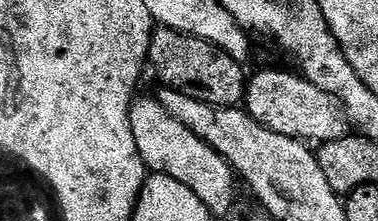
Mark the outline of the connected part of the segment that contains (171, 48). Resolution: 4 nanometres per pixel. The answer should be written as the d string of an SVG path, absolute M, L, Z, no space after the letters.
M156 27L151 34L147 59L150 67L155 67L160 80L158 83L164 88L172 88L215 108L234 108L244 103L249 79L248 73L243 73L244 65L201 38L186 36L172 28Z

